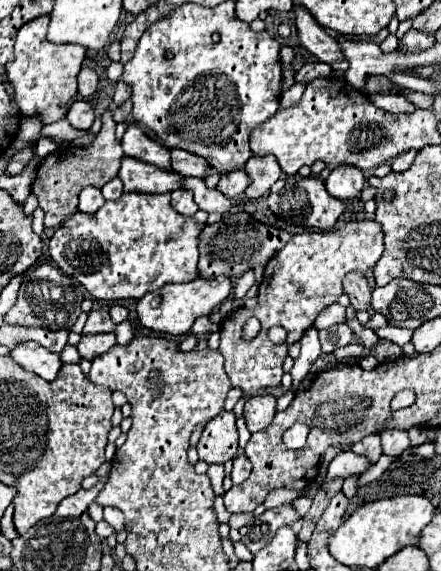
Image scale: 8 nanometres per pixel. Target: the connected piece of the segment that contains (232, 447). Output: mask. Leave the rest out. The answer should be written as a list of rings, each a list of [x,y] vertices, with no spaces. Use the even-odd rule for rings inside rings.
[[[220,412],[208,422],[198,442],[198,456],[208,464],[224,464],[232,460],[238,450],[238,432],[236,432],[234,412]]]

